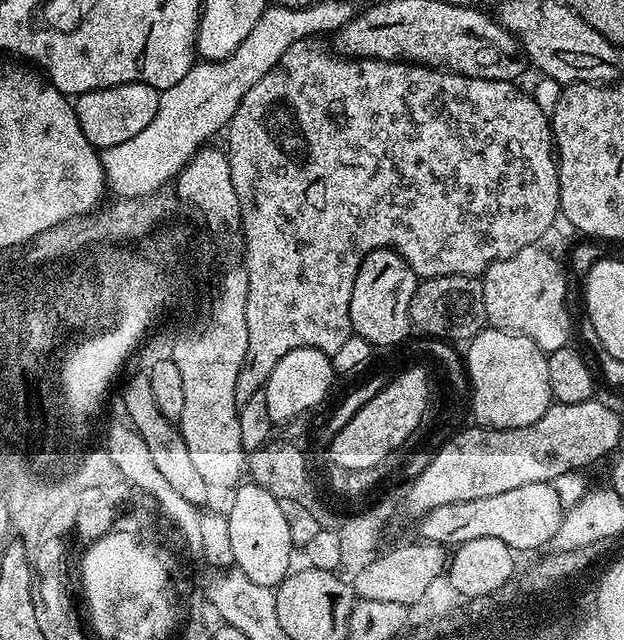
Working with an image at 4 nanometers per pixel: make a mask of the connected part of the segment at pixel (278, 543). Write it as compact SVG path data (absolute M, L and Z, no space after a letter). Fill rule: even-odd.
M242 483L233 490L230 511L225 514L228 523L229 538L232 541L234 565L264 587L274 589L291 572L290 556L296 552L296 546L288 531L288 519L284 519L282 503L264 487L253 483Z

